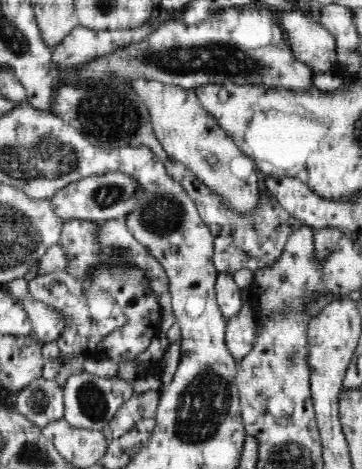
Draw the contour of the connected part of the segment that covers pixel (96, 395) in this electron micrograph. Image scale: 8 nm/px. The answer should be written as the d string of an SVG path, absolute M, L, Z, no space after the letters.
M82 373L78 377L80 383L80 395L82 399L66 399L63 401L66 405L63 418L73 427L92 429L103 432L106 429L106 424L114 418L118 409L136 394L123 380L117 376L109 378L97 377L90 373Z

